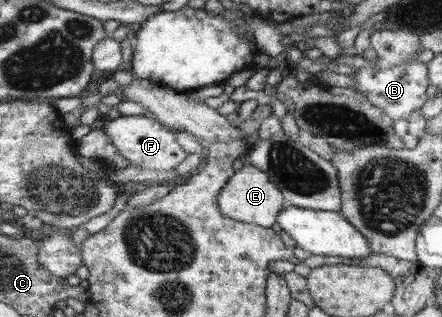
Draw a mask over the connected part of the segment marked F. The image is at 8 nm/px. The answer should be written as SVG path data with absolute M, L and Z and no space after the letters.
M120 115L110 121L105 121L103 129L111 138L113 145L122 156L128 159L132 166L144 167L154 171L174 171L188 158L188 152L178 144L177 131L169 129L154 116Z

